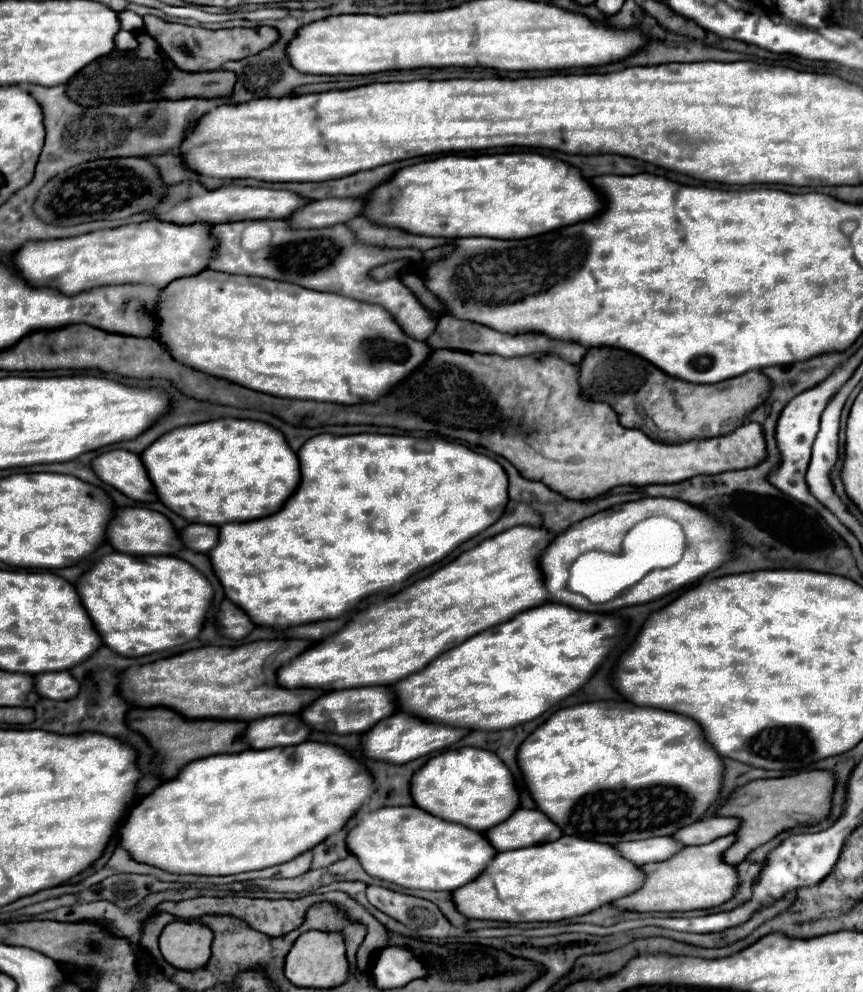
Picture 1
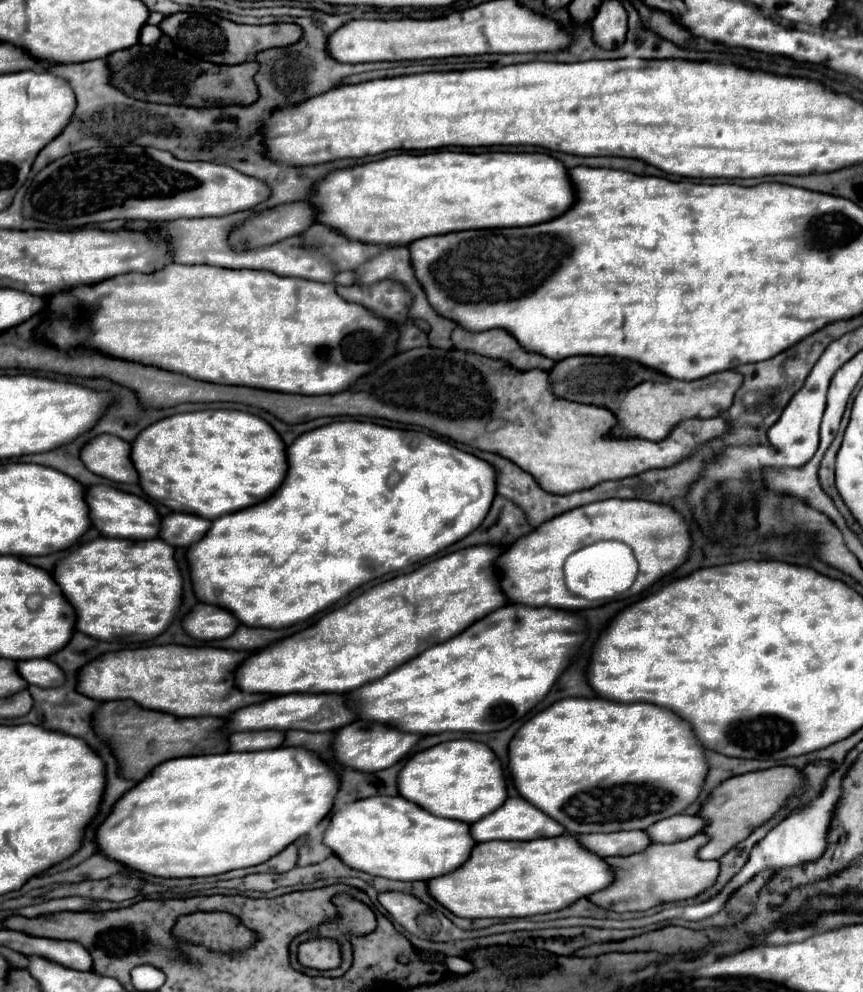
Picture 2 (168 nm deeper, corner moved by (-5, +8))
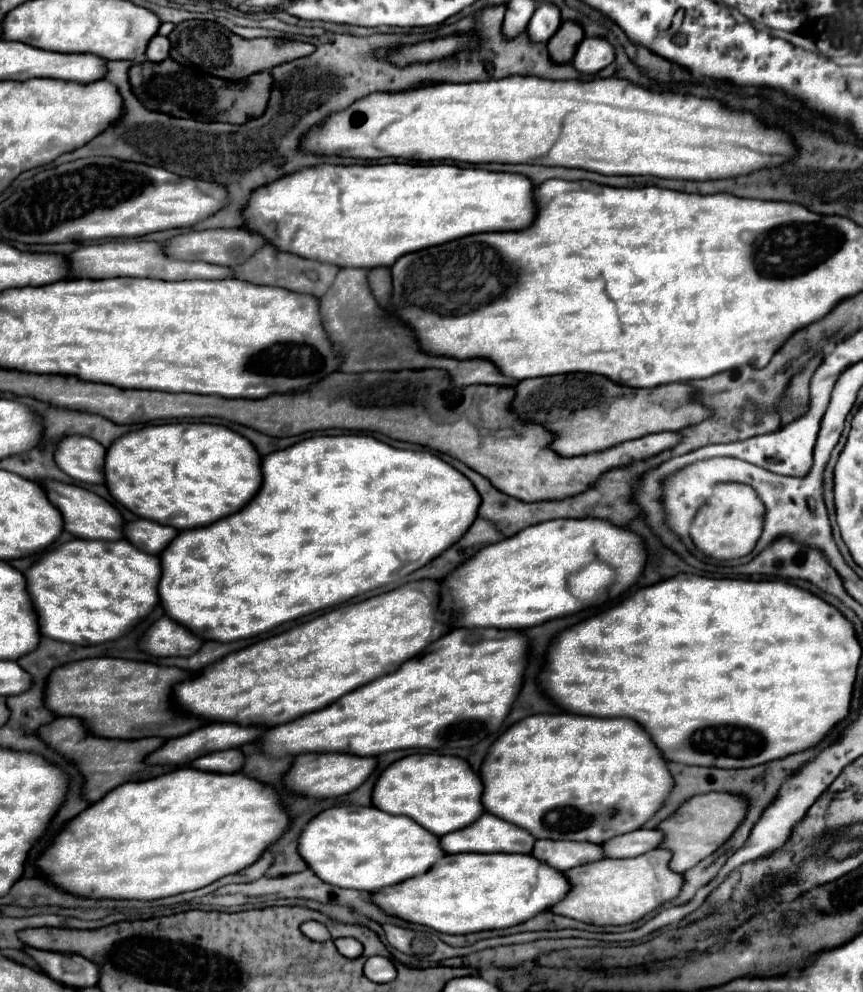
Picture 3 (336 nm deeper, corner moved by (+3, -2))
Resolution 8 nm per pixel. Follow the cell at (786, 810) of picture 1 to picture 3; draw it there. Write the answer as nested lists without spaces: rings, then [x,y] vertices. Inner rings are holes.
[[[707,792],[707,794],[697,794],[685,800],[677,812],[673,812],[669,818],[665,818],[657,830],[663,832],[663,842],[659,848],[669,850],[671,862],[669,868],[677,874],[693,868],[699,864],[703,858],[713,854],[723,842],[729,840],[729,836],[735,832],[739,822],[745,818],[747,812],[747,802],[745,798],[737,798],[735,794],[721,794],[721,792]]]

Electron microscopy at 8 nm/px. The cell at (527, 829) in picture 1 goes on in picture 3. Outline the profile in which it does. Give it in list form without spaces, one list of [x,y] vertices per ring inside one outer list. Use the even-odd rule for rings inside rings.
[[[483,812],[477,822],[441,836],[439,842],[447,854],[459,852],[531,854],[535,838],[527,830],[521,830],[489,812]]]

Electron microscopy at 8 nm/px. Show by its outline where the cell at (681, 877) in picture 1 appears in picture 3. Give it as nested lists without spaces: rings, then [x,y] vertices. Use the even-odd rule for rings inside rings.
[[[655,848],[647,854],[623,860],[595,860],[583,866],[575,866],[565,870],[563,876],[569,882],[567,896],[553,904],[549,912],[559,916],[569,916],[573,920],[581,920],[595,926],[621,926],[641,920],[645,914],[653,912],[661,904],[673,900],[683,884],[681,874],[673,874],[669,870],[669,852]]]

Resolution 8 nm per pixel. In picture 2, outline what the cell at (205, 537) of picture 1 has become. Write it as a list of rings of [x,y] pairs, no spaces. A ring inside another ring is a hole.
[[[169,514],[165,516],[165,528],[161,530],[161,540],[165,540],[167,544],[179,548],[187,548],[195,542],[199,542],[205,532],[209,530],[211,520],[205,520],[201,516],[193,516],[193,514]]]

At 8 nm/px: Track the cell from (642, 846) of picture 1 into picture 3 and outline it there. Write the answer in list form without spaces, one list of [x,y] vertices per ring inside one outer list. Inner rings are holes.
[[[537,840],[531,852],[543,864],[555,870],[569,870],[573,866],[581,866],[585,862],[595,862],[605,858],[601,854],[601,846],[591,842],[553,842],[553,840]]]

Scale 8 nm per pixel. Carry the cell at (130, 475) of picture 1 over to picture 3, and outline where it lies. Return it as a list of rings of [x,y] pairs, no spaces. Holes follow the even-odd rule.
[[[65,436],[57,444],[55,462],[73,480],[103,484],[105,448],[89,436]]]

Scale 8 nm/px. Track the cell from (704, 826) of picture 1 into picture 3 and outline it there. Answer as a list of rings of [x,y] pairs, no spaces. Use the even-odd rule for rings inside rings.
[[[633,830],[629,834],[621,834],[617,838],[605,840],[605,844],[601,844],[605,858],[631,858],[631,856],[639,856],[645,854],[653,848],[657,848],[661,844],[663,834],[659,830]]]

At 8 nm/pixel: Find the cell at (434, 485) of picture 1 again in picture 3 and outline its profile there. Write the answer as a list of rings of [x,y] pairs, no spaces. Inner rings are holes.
[[[343,434],[343,436],[311,436],[307,440],[301,440],[285,450],[271,452],[261,458],[261,472],[263,472],[263,484],[255,498],[243,506],[239,512],[229,514],[209,526],[193,528],[193,530],[181,530],[173,542],[159,554],[161,560],[161,582],[159,582],[159,600],[165,610],[165,614],[191,630],[201,640],[217,640],[217,642],[233,642],[239,638],[251,638],[261,632],[267,632],[283,622],[297,620],[305,614],[311,614],[315,610],[335,606],[341,602],[347,602],[349,598],[361,596],[365,592],[371,592],[375,588],[381,588],[385,584],[397,582],[405,578],[407,574],[415,572],[417,568],[425,566],[429,560],[437,558],[441,552],[445,552],[449,546],[453,546],[467,528],[477,518],[477,506],[481,504],[481,498],[477,490],[473,490],[471,482],[457,472],[453,466],[443,462],[439,456],[431,452],[413,452],[413,450],[397,450],[389,444],[365,436],[365,434]]]

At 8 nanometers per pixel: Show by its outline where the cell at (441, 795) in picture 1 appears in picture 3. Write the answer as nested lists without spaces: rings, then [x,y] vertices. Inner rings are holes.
[[[411,754],[387,766],[373,786],[373,806],[389,814],[405,814],[425,830],[445,836],[473,824],[481,814],[481,778],[455,756]]]

